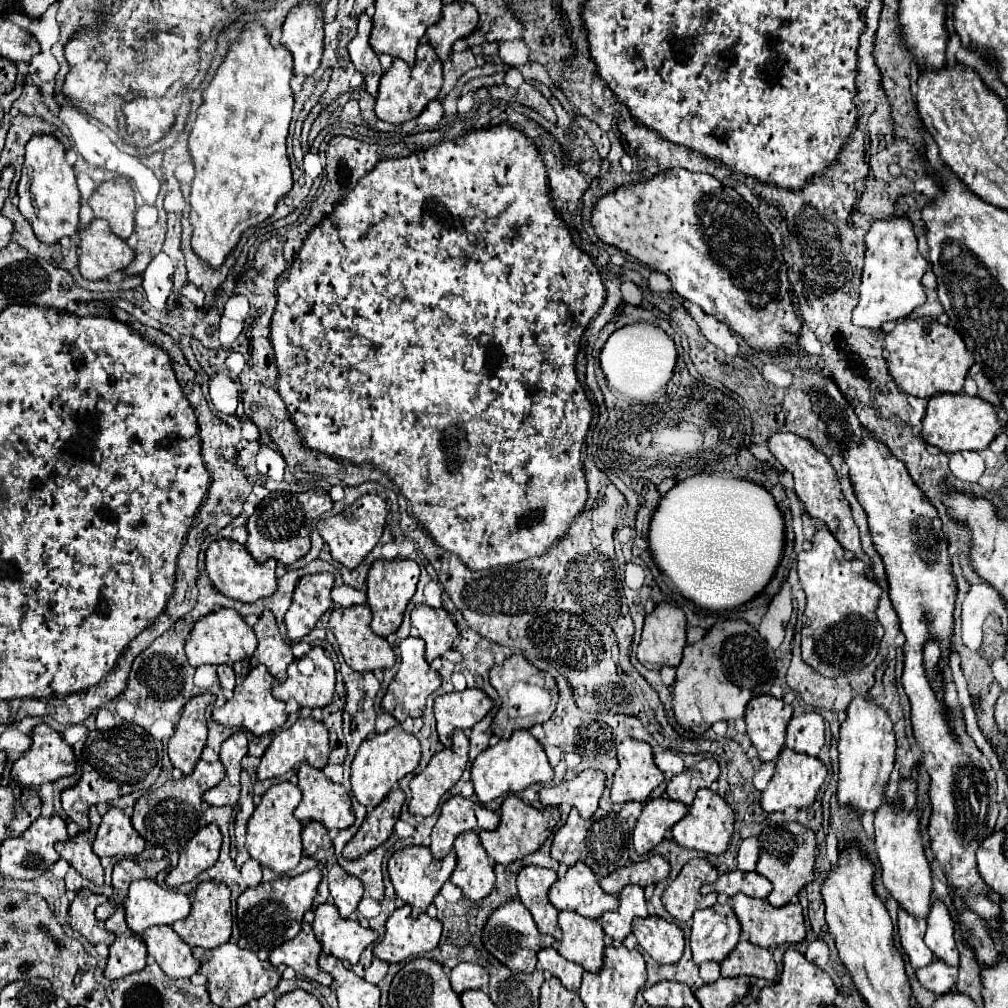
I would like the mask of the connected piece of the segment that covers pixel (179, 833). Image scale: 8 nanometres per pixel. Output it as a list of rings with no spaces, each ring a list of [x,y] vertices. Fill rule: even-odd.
[[[199,761],[191,775],[181,777],[179,781],[167,781],[157,791],[139,797],[135,803],[135,811],[131,815],[133,827],[147,841],[149,847],[163,847],[165,851],[181,851],[199,829],[203,793],[215,787],[223,779],[223,775],[225,767],[219,761],[217,763]]]

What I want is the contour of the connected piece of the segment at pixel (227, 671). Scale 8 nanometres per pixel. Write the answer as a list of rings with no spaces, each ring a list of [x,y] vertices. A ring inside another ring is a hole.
[[[219,665],[217,667],[217,675],[219,675],[219,681],[221,681],[221,687],[223,689],[235,689],[235,673],[231,669],[231,665]]]

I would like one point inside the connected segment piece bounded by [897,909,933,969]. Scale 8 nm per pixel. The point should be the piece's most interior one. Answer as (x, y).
(911, 928)

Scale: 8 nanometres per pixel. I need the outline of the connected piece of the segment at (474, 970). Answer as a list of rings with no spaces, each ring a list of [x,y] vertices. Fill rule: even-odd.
[[[459,963],[451,969],[451,987],[455,993],[463,993],[467,989],[483,989],[487,983],[487,971],[477,963]]]

